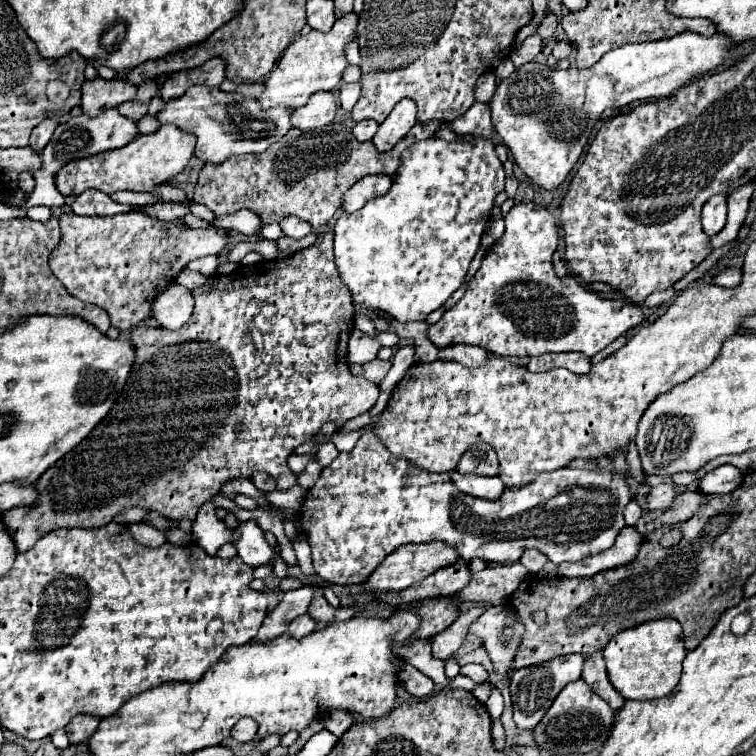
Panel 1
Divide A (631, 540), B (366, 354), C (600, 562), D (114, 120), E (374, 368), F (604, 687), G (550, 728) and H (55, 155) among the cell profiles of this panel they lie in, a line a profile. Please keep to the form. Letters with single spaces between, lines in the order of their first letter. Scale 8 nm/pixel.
A C
B
D H
E
F
G

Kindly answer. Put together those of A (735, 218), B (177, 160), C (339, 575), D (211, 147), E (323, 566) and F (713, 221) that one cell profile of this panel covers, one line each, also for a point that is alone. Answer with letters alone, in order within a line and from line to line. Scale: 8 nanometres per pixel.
A
B
C E
D
F

